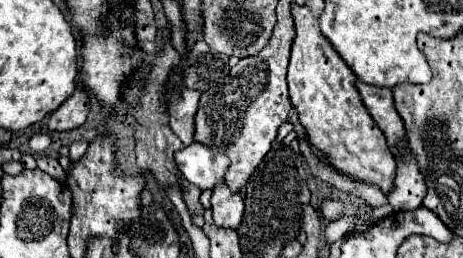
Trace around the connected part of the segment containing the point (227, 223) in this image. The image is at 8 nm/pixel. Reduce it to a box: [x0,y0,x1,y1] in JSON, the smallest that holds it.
[212,185,244,229]

